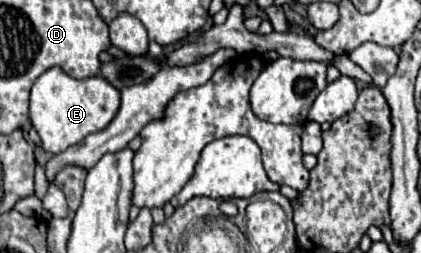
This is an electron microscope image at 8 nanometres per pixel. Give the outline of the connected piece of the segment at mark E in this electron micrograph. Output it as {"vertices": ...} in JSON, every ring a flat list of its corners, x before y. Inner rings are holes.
{"vertices":[[58,66,46,70,34,82,30,92,30,122,42,140,42,148,50,154,60,154,82,142,88,134,104,130,116,116,118,108,120,92,104,76,76,80]]}

